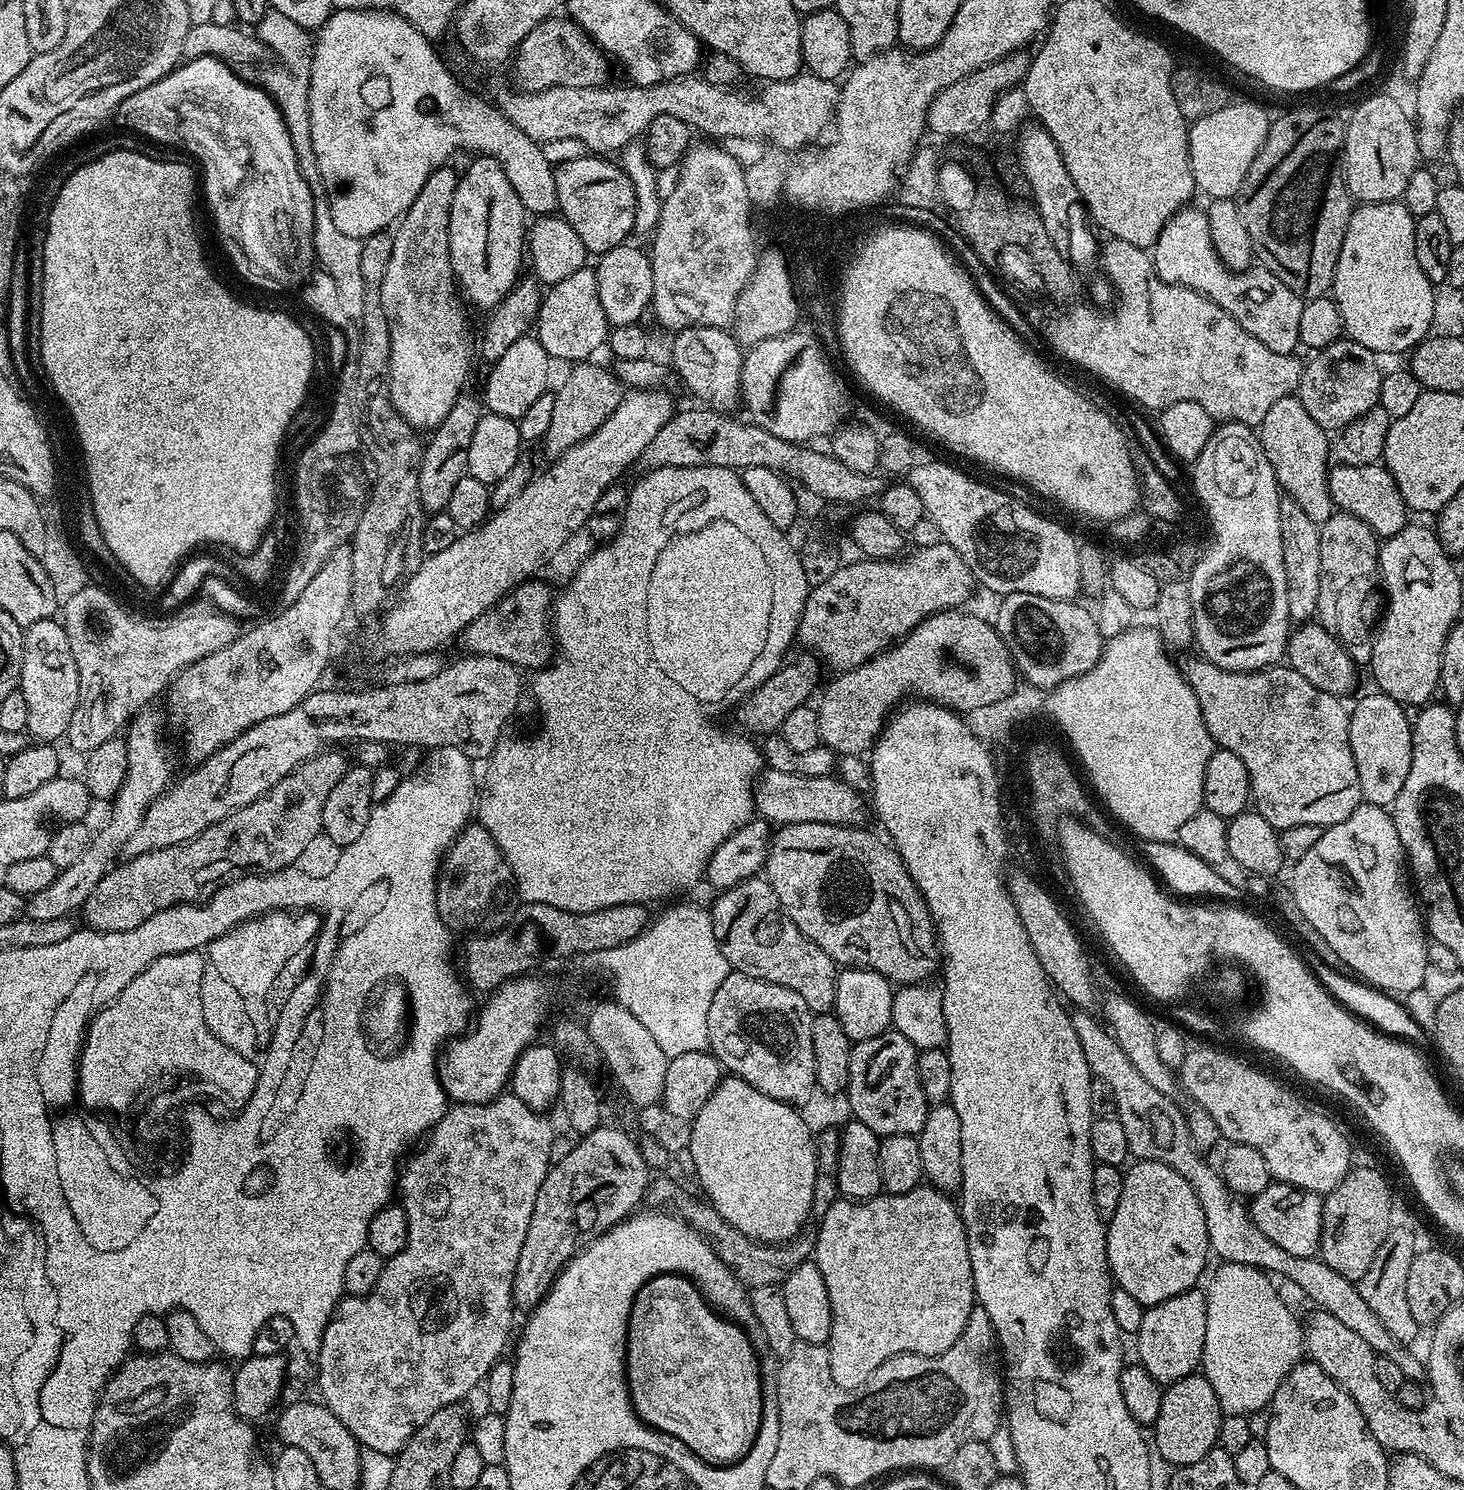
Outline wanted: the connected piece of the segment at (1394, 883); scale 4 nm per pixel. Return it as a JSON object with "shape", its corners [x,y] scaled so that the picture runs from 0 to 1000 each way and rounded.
{"shape":[[[930,538],[925,544],[925,546],[922,546],[922,549],[919,549],[913,553],[906,554],[902,558],[900,566],[889,577],[885,578],[882,583],[883,591],[881,591],[881,595],[883,599],[885,601],[887,611],[889,611],[889,616],[892,616],[892,619],[895,619],[895,621],[898,621],[898,624],[900,624],[900,627],[903,627],[903,630],[908,635],[908,638],[911,638],[914,640],[915,646],[919,650],[924,650],[927,653],[923,652],[930,658],[934,659],[939,663],[942,663],[944,666],[949,667],[958,667],[963,664],[969,664],[973,662],[973,654],[975,650],[976,634],[976,632],[974,630],[974,620],[971,617],[971,612],[969,609],[969,604],[966,601],[965,594],[963,593],[963,585],[960,582],[959,568],[955,562],[955,557],[952,554],[951,546],[948,542],[942,542],[940,540],[932,540]]]}

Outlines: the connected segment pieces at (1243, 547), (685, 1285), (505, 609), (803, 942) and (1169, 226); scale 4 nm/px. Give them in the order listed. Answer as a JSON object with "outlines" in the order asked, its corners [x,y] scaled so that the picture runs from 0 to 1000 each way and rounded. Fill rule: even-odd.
{"outlines":[[[[841,283],[834,284],[829,290],[827,297],[824,297],[824,302],[821,302],[821,305],[817,308],[817,311],[814,312],[813,317],[814,317],[814,325],[817,327],[817,333],[818,335],[822,338],[822,341],[825,343],[825,349],[828,351],[828,363],[820,370],[820,376],[816,380],[814,384],[811,385],[810,387],[811,393],[813,393],[813,404],[816,407],[816,426],[817,426],[816,432],[818,436],[820,434],[819,440],[823,443],[826,443],[829,447],[832,447],[835,450],[840,450],[841,451],[861,451],[863,448],[867,448],[874,446],[875,444],[878,442],[880,436],[880,428],[881,426],[881,410],[878,404],[878,383],[876,379],[876,369],[876,369],[876,358],[875,354],[874,352],[874,338],[876,334],[876,328],[874,326],[872,325],[871,321],[871,317],[867,313],[867,310],[865,307],[865,305],[861,301],[861,296],[857,292],[856,288],[851,285],[843,285]]],[[[453,854],[451,856],[444,858],[436,866],[432,872],[432,879],[429,883],[429,897],[426,901],[426,924],[429,926],[429,938],[432,940],[432,945],[434,950],[443,956],[443,958],[453,961],[460,967],[464,968],[473,977],[487,984],[497,984],[503,983],[511,975],[512,970],[515,970],[515,965],[518,962],[518,957],[520,952],[520,930],[519,930],[519,913],[514,901],[507,892],[499,886],[490,881],[484,876],[484,872],[472,858],[464,856],[462,854]]],[[[369,388],[359,389],[350,395],[335,411],[319,419],[314,425],[316,437],[327,440],[337,440],[355,447],[356,449],[368,450],[375,445],[378,438],[376,429],[376,409],[378,405],[378,395],[371,392]]],[[[524,590],[506,591],[490,601],[492,602],[485,607],[488,628],[499,652],[542,664],[555,681],[566,681],[570,677],[572,648],[561,635],[556,635],[540,619]]],[[[809,138],[801,144],[796,149],[794,157],[791,157],[789,164],[786,167],[787,178],[791,187],[800,191],[807,191],[811,193],[815,193],[817,196],[826,199],[830,204],[835,205],[835,208],[837,208],[839,212],[844,214],[846,219],[848,219],[848,221],[851,221],[851,224],[857,224],[857,227],[859,227],[859,230],[862,230],[862,232],[867,232],[867,235],[870,235],[870,238],[883,238],[886,236],[885,234],[889,233],[887,218],[889,214],[891,202],[887,197],[884,197],[884,195],[881,195],[881,192],[878,192],[878,189],[874,188],[863,179],[851,180],[849,183],[842,183],[841,180],[837,179],[829,168],[829,162],[827,162],[827,149],[824,142],[822,139],[814,139]]]]}

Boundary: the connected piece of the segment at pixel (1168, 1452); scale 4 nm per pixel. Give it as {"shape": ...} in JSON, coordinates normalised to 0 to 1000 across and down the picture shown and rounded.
{"shape":[[[815,922],[807,925],[805,928],[797,930],[794,936],[794,944],[791,946],[791,952],[788,956],[790,960],[790,969],[788,966],[788,974],[793,977],[800,984],[818,981],[827,972],[831,971],[833,966],[833,954],[835,948],[832,936],[829,936],[829,930],[827,930],[825,926],[821,922]]]}

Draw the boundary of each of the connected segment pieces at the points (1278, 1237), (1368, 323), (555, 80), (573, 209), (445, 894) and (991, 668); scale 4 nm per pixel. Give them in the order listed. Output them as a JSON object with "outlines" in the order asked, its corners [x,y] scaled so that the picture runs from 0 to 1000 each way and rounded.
{"outlines":[[[[870,793],[865,799],[862,799],[862,801],[855,803],[854,813],[859,826],[862,826],[867,834],[876,836],[878,842],[892,844],[901,841],[904,814],[904,803],[902,801]]],[[[947,134],[924,139],[923,146],[919,152],[919,160],[917,160],[917,168],[914,170],[908,198],[917,211],[920,228],[941,238],[961,237],[979,222],[982,194],[978,188],[971,184],[971,179],[969,179],[969,170],[966,170],[967,156],[967,149],[962,139],[956,134]]],[[[378,9],[374,11],[352,32],[349,38],[352,58],[357,62],[370,62],[378,58],[411,59],[416,56],[416,38],[389,12]]],[[[400,103],[396,106],[393,106],[392,108],[384,109],[383,110],[379,111],[378,113],[378,125],[381,128],[381,142],[382,144],[385,145],[387,148],[389,152],[392,152],[392,157],[395,157],[395,160],[398,160],[398,165],[400,165],[400,168],[403,170],[412,170],[419,168],[419,165],[427,163],[432,158],[432,128],[432,123],[424,115],[424,111],[419,109],[417,110],[417,107],[413,106],[410,103]]],[[[322,552],[314,558],[305,572],[305,577],[298,587],[298,607],[304,618],[314,617],[317,623],[328,620],[339,607],[342,598],[350,593],[350,585],[342,569],[328,552]]],[[[639,411],[589,447],[570,453],[557,474],[561,499],[574,508],[589,507],[595,504],[609,477],[618,468],[626,468],[661,479],[691,465],[695,454],[686,429],[678,418],[658,411]]]]}

